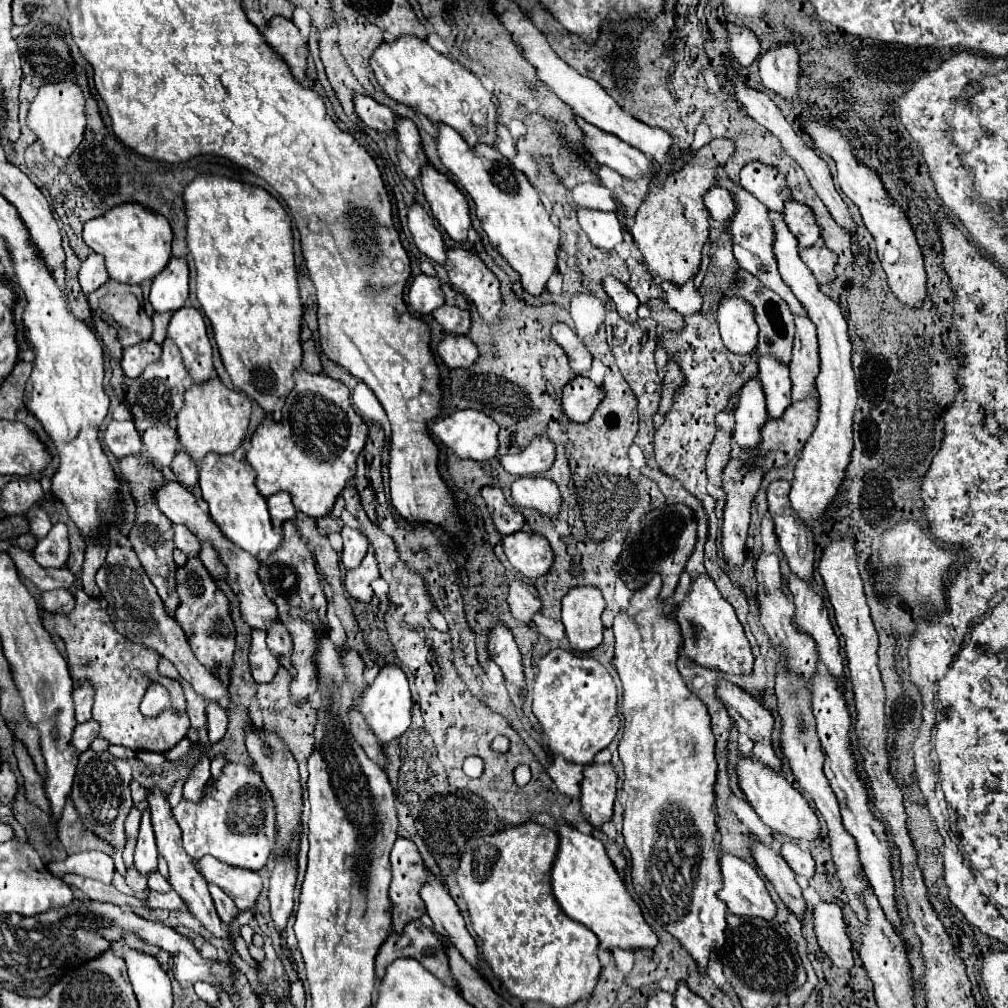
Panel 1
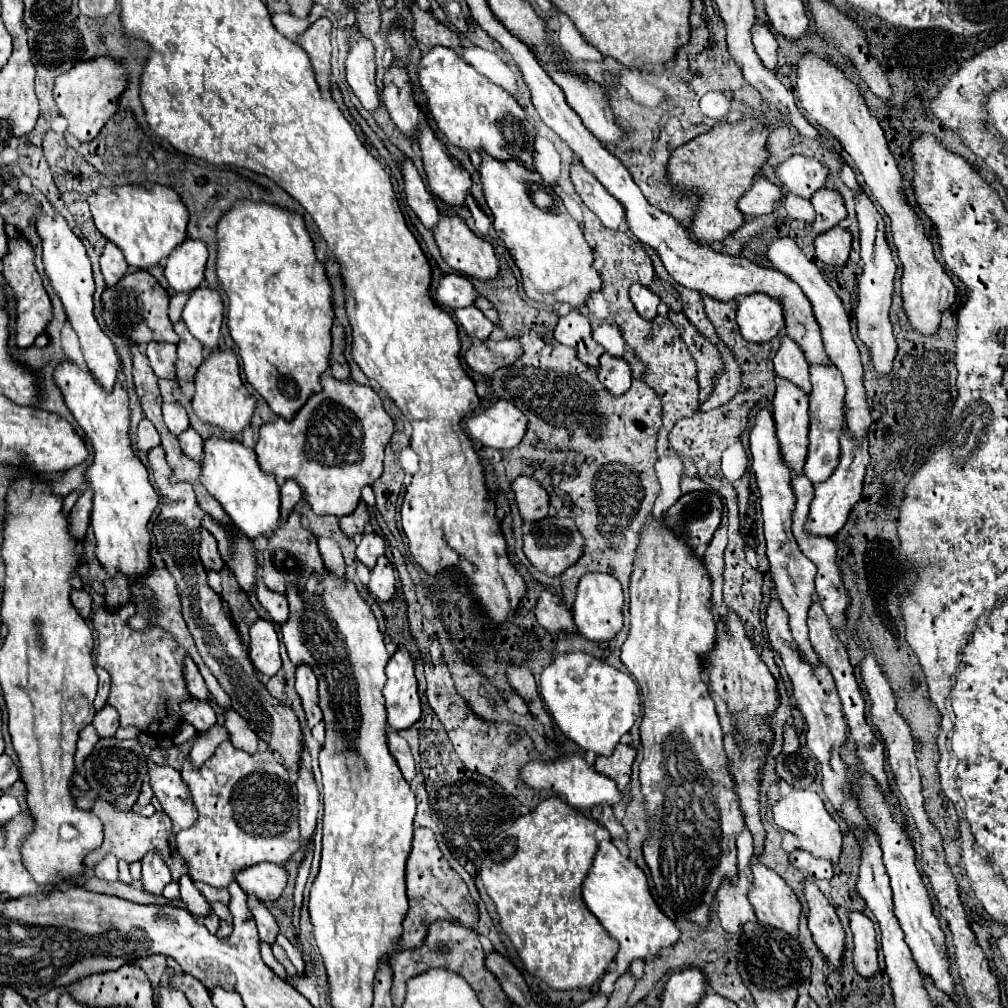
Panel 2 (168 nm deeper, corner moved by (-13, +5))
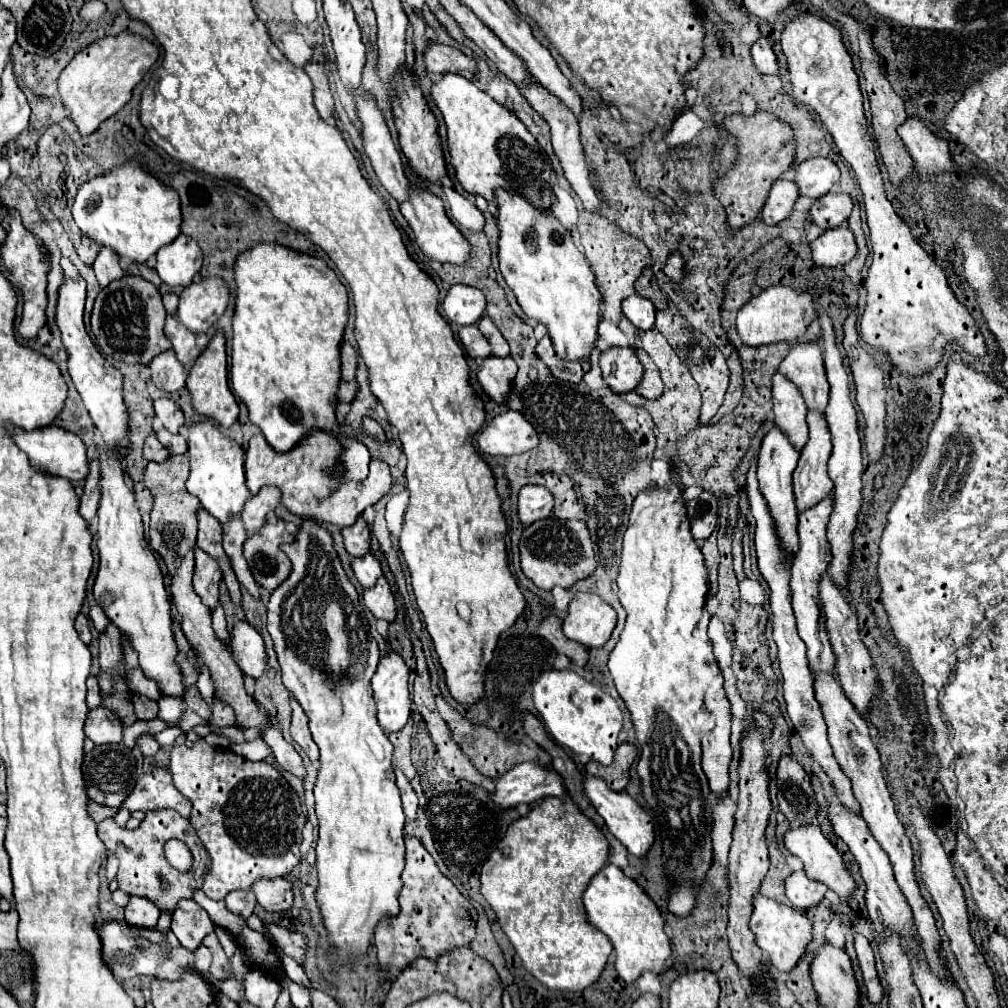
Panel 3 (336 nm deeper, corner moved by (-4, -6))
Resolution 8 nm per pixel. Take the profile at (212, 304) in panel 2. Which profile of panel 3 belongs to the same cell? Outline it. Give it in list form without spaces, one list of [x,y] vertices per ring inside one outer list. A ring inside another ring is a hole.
[[[201,277],[193,281],[179,295],[179,321],[193,333],[207,333],[225,313],[229,295],[229,285],[219,277]]]

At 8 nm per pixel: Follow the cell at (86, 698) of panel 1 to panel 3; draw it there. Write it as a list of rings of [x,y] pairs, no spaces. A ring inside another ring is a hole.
[[[89,675],[89,679],[87,679],[87,707],[95,709],[99,705],[101,705],[101,689],[99,689],[97,677]]]

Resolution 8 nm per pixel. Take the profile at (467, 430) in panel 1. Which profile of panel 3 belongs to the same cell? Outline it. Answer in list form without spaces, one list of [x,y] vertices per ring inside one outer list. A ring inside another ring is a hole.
[[[509,409],[485,425],[477,443],[485,455],[517,455],[535,449],[539,435],[521,413]]]

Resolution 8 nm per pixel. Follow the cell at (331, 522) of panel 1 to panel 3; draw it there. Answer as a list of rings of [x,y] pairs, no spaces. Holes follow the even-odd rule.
[[[359,517],[355,525],[345,527],[343,537],[345,537],[345,549],[349,555],[363,557],[363,555],[371,553],[371,531],[363,517]]]

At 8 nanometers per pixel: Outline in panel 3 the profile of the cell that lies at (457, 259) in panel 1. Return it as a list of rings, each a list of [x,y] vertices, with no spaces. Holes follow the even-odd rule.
[[[409,187],[409,199],[399,203],[399,209],[415,233],[417,245],[421,247],[421,251],[427,257],[437,259],[441,263],[455,263],[455,265],[461,265],[469,259],[471,245],[467,243],[467,239],[461,235],[461,231],[447,217],[441,197],[433,195],[431,191],[425,191],[421,187]]]

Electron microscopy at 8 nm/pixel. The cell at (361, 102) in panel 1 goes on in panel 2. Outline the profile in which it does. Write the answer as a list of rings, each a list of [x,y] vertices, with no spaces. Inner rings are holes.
[[[352,28],[350,38],[352,48],[346,58],[346,80],[362,106],[368,112],[376,112],[382,102],[382,94],[374,84],[374,46],[364,40],[356,28]]]

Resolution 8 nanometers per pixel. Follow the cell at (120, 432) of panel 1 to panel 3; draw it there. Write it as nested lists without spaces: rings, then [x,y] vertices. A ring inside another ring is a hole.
[[[151,433],[145,441],[145,449],[143,449],[143,457],[147,461],[155,461],[155,463],[163,463],[171,457],[171,451],[159,443],[159,439],[155,437],[155,433]]]

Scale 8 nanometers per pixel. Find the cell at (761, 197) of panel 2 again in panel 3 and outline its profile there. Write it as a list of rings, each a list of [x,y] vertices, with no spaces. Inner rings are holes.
[[[777,179],[773,183],[769,199],[761,211],[763,221],[767,225],[775,225],[775,223],[781,223],[783,219],[787,219],[793,213],[797,197],[799,197],[799,189],[797,189],[795,181]]]

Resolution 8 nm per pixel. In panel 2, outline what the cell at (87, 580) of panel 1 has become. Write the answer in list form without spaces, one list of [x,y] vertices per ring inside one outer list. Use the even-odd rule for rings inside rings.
[[[116,574],[116,576],[108,576],[104,580],[104,586],[106,586],[106,606],[112,610],[112,608],[118,608],[122,604],[128,602],[128,580],[124,578],[124,574]]]

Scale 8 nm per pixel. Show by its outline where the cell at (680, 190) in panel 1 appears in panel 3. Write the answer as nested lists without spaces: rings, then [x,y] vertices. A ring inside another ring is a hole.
[[[755,111],[753,115],[727,115],[723,121],[725,129],[739,137],[739,161],[737,165],[725,173],[725,177],[717,179],[715,195],[725,205],[727,221],[735,227],[745,227],[753,219],[757,219],[761,207],[767,201],[769,189],[773,181],[777,181],[795,161],[795,135],[789,123],[775,117],[769,111]]]

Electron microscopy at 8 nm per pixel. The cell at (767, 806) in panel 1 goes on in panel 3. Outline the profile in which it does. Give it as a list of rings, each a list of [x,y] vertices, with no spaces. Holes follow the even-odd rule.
[[[817,823],[803,825],[799,829],[789,829],[789,833],[785,833],[785,847],[805,863],[805,873],[807,873],[809,879],[827,885],[843,901],[851,901],[853,899],[853,893],[857,889],[857,883],[851,877],[851,873],[845,869],[845,863],[843,863],[839,851],[831,845],[831,841],[827,837],[823,837],[823,833],[821,833],[821,829],[819,829]]]

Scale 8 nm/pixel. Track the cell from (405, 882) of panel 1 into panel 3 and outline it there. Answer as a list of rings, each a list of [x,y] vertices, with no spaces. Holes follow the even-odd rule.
[[[405,837],[405,869],[403,869],[403,889],[399,893],[399,915],[391,915],[379,921],[375,927],[375,947],[383,971],[391,969],[401,971],[419,957],[439,959],[447,951],[453,951],[457,947],[467,947],[475,939],[475,923],[477,923],[477,911],[471,905],[471,901],[463,897],[459,889],[453,885],[453,881],[439,871],[435,859],[427,853],[427,849],[421,845],[419,839]]]

